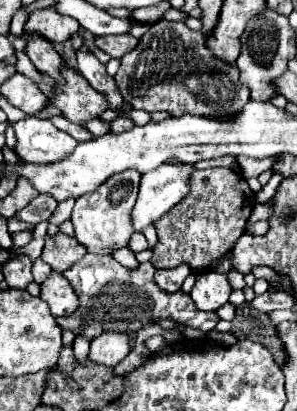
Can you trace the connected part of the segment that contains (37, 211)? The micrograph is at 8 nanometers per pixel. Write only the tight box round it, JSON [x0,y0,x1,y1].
[16,194,58,224]

